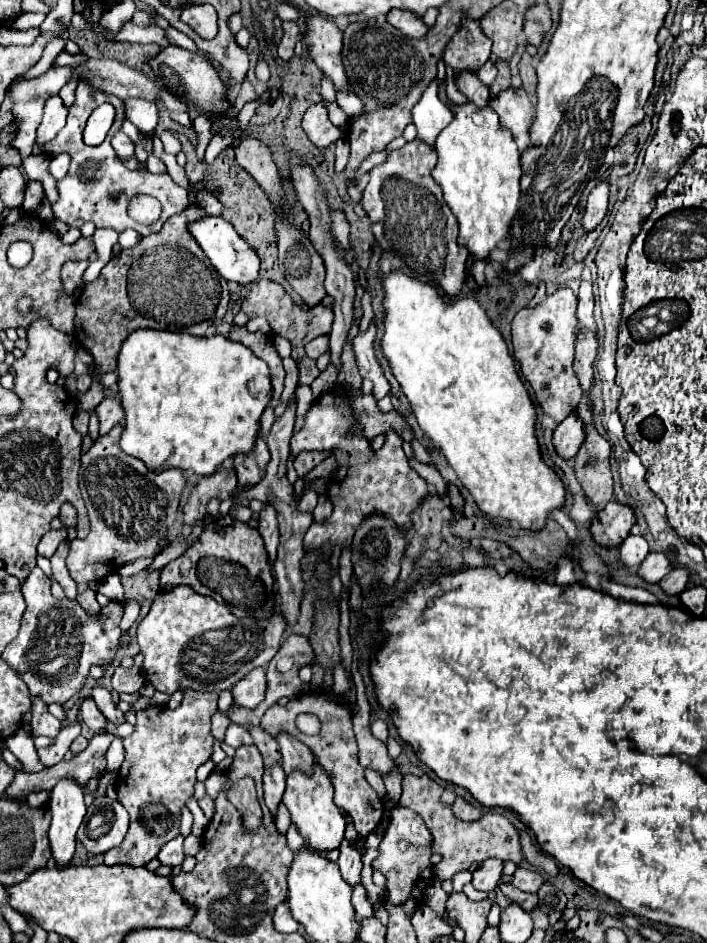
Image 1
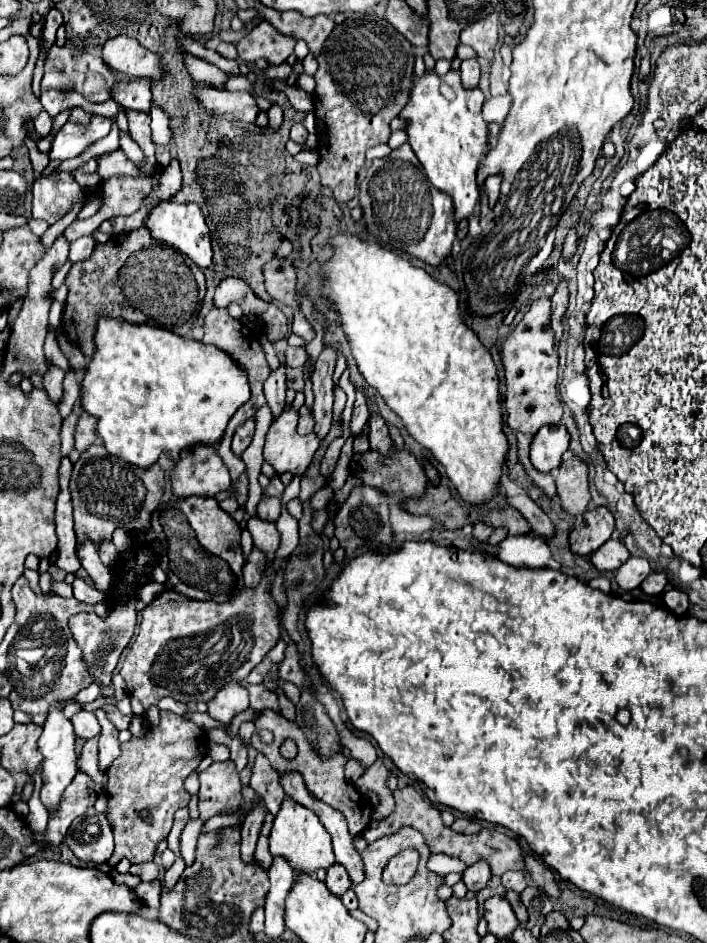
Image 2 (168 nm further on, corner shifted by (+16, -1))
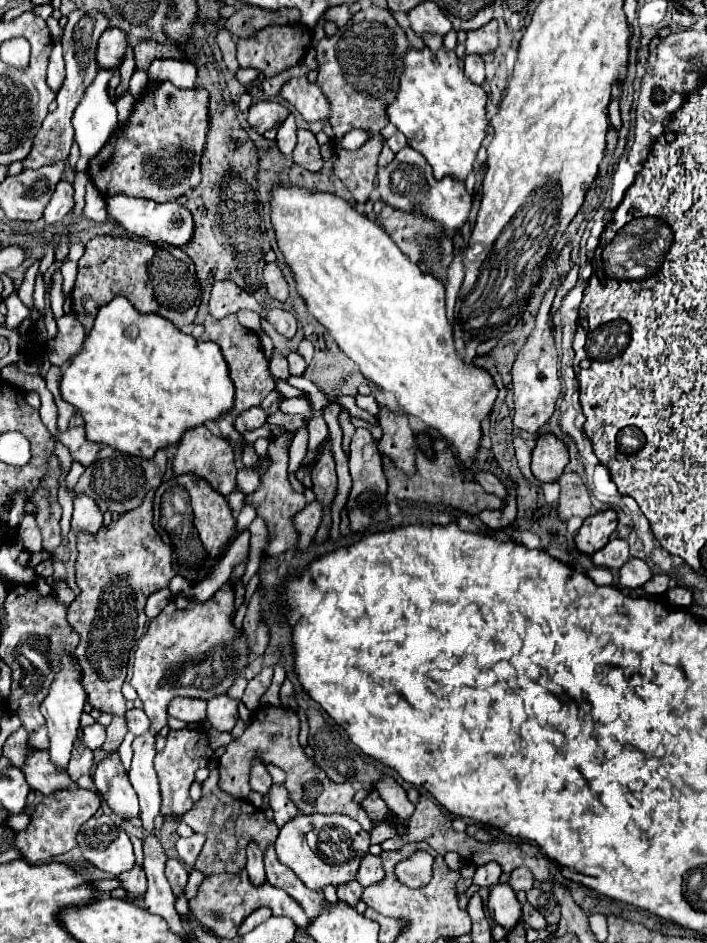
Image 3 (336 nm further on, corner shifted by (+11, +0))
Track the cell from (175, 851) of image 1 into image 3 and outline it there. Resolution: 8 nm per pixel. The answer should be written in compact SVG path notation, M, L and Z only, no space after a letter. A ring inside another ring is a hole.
M133 865L133 871L125 871L119 875L119 881L123 883L123 889L127 889L133 897L139 897L147 889L147 877L145 871L139 865Z

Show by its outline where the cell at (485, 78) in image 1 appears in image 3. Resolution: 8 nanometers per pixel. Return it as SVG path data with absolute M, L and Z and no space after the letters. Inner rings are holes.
M479 55L465 57L465 75L477 85L481 85L485 81L485 63Z

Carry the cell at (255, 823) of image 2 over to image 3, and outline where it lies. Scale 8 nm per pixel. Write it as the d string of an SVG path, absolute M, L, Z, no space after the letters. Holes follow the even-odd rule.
M249 841L247 845L247 865L245 865L247 873L249 873L249 879L251 883L265 883L265 869L263 869L263 851L253 843Z

